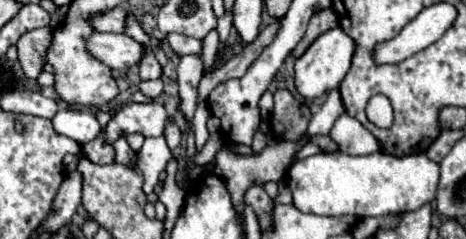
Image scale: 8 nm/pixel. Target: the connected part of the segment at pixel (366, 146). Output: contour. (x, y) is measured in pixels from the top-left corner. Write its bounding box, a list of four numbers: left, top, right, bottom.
[330,113,378,155]

